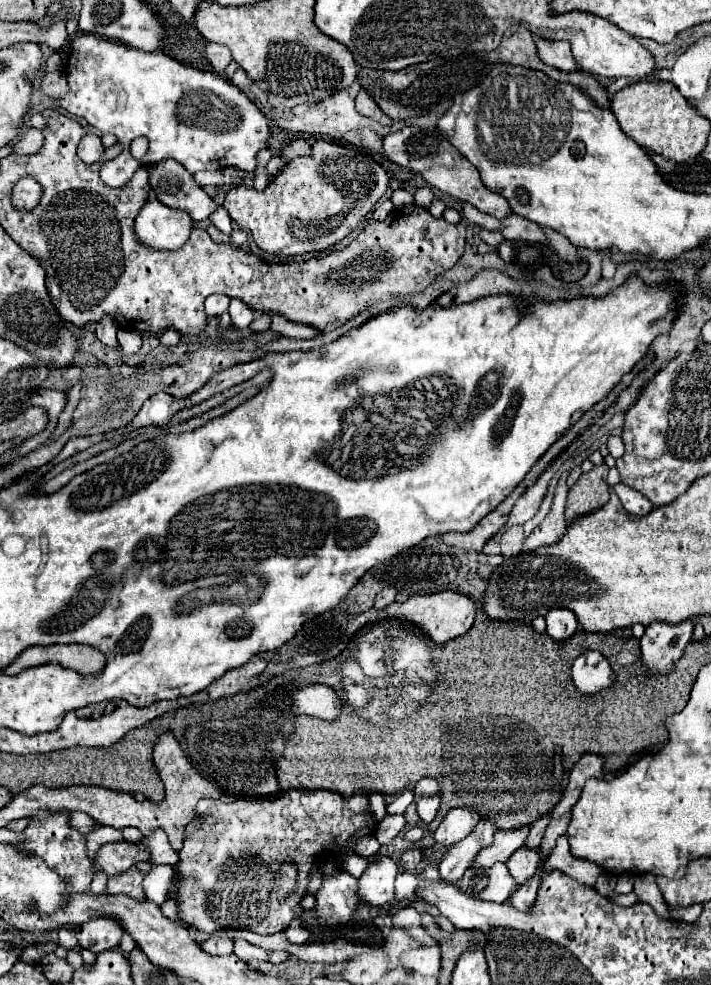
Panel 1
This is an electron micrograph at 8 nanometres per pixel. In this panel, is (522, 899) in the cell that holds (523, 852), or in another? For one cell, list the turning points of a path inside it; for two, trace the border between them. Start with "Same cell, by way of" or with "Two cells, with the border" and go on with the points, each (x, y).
Two cells, with the border (517, 886), (522, 886), (524, 883), (528, 883), (528, 881), (535, 879), (535, 876), (538, 873)

